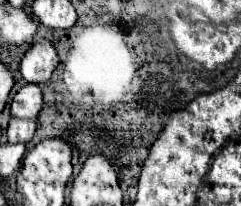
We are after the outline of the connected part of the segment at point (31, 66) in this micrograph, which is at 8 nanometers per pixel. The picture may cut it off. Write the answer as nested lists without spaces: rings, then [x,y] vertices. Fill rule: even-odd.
[[[40,40],[32,44],[32,48],[24,54],[20,62],[20,76],[24,78],[26,84],[46,84],[52,76],[52,72],[58,66],[58,56],[56,50],[52,48],[50,42]]]

